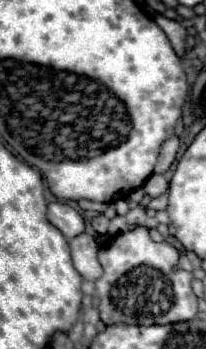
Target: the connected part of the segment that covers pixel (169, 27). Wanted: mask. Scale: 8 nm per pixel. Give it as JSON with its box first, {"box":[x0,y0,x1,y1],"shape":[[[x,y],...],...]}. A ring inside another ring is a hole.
{"box":[155,19,187,59],"shape":[[[155,19],[155,23],[165,31],[165,35],[169,37],[175,53],[183,59],[185,57],[185,37],[187,37],[185,27],[179,25],[177,21],[171,21],[171,19]]]}

